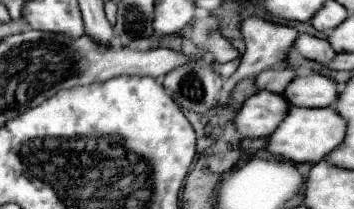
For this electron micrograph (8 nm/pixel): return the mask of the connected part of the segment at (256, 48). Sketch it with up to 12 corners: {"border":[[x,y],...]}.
{"border":[[249,16],[241,22],[247,52],[225,82],[219,108],[235,84],[279,66],[297,30]]}

